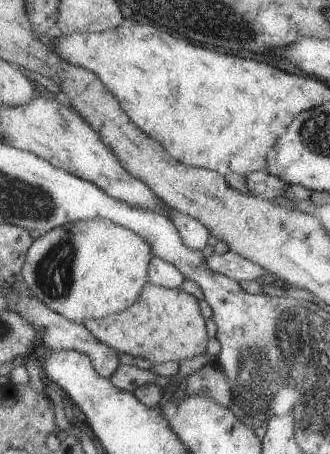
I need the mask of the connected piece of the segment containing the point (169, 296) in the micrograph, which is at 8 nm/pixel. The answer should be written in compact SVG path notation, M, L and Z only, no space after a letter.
M147 283L139 300L131 308L100 319L84 322L99 342L117 349L120 353L146 358L152 365L161 362L181 362L203 356L209 344L207 320L203 318L199 298L181 290Z

